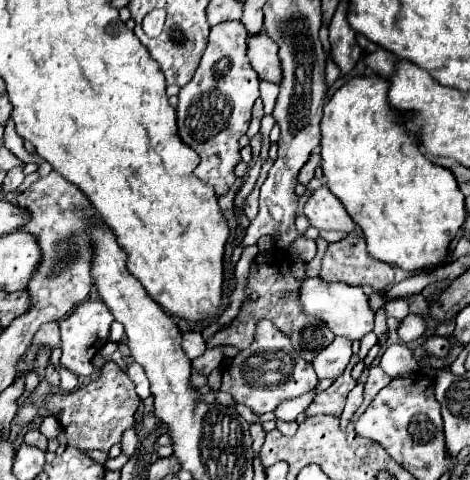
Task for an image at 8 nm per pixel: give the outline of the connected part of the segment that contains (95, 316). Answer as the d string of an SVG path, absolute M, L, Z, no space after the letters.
M86 299L82 303L78 303L74 307L74 311L60 321L60 337L62 337L62 357L60 357L60 365L66 367L68 371L72 371L74 375L92 375L96 373L96 367L92 365L92 357L104 347L104 343L108 341L108 333L110 333L110 323L114 321L114 317L110 315L108 307L98 301L98 299Z

